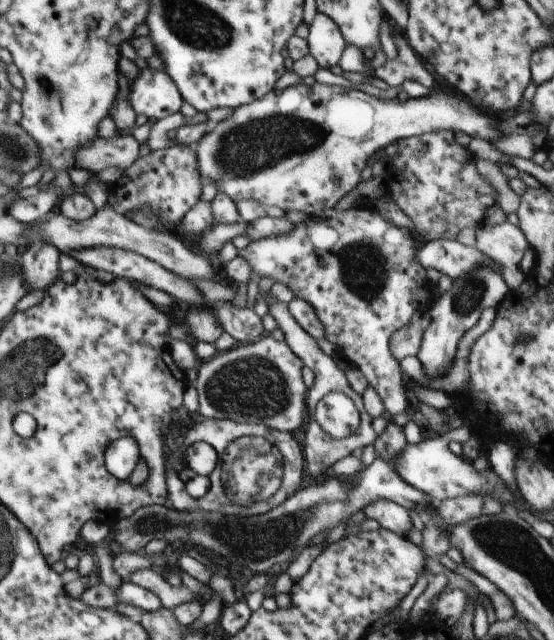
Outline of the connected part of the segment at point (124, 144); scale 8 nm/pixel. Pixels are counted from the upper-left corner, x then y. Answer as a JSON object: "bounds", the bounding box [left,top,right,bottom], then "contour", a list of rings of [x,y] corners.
{"bounds":[75,134,141,174],"contour":[[[117,134],[112,138],[97,137],[91,145],[75,154],[75,167],[99,174],[108,168],[129,168],[140,156],[141,144],[132,134]]]}

